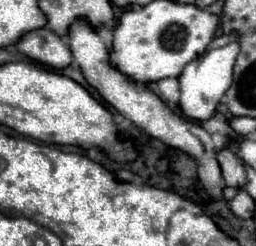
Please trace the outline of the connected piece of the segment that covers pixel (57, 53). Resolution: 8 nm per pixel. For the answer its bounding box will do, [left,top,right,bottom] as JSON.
[16,28,72,68]

